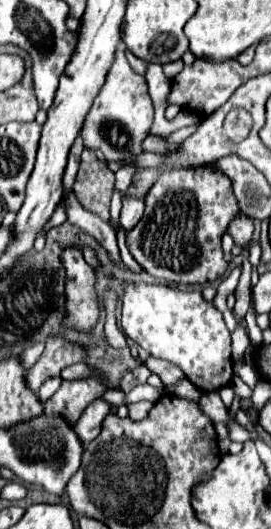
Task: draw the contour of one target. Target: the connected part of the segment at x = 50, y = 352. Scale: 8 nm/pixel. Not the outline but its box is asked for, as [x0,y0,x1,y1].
[25,335,87,391]

